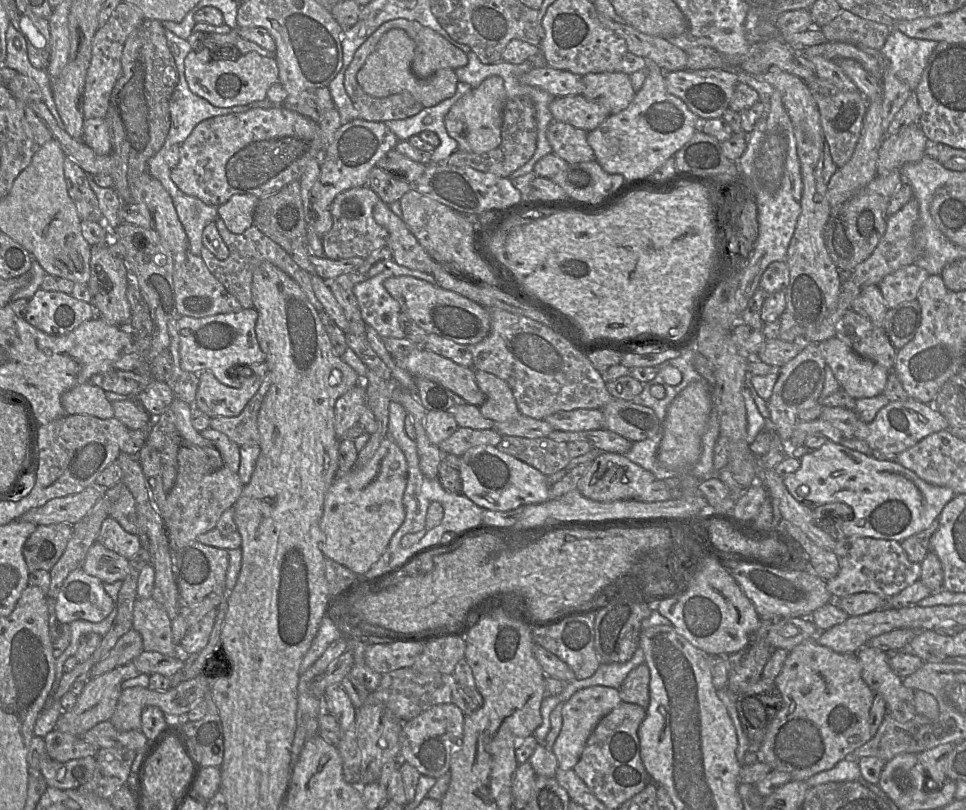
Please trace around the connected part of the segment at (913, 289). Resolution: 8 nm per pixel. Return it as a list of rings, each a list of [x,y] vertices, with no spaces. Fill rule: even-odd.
[[[915,264],[904,266],[885,276],[878,284],[889,309],[917,299],[923,283],[930,275]]]

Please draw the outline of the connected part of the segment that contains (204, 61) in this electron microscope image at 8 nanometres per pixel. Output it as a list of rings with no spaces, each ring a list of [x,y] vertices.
[[[192,50],[185,59],[185,76],[190,90],[213,106],[229,108],[265,101],[269,88],[279,82],[279,69],[274,57],[249,52],[237,60],[225,60],[213,59],[212,54]]]

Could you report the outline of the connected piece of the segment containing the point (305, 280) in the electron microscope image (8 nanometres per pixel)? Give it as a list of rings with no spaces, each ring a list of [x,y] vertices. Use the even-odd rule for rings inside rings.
[[[218,217],[215,222],[222,240],[229,249],[229,256],[226,259],[220,260],[205,246],[203,246],[201,250],[201,257],[209,271],[223,284],[227,291],[239,301],[242,308],[249,309],[254,307],[252,300],[253,272],[262,262],[269,262],[281,269],[297,282],[318,312],[324,310],[322,303],[318,300],[314,293],[311,283],[311,275],[301,269],[280,245],[263,234],[254,225],[250,226],[241,234],[234,234],[228,230],[223,219]]]

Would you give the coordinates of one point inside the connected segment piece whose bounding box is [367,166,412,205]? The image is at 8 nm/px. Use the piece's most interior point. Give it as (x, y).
(389, 187)

